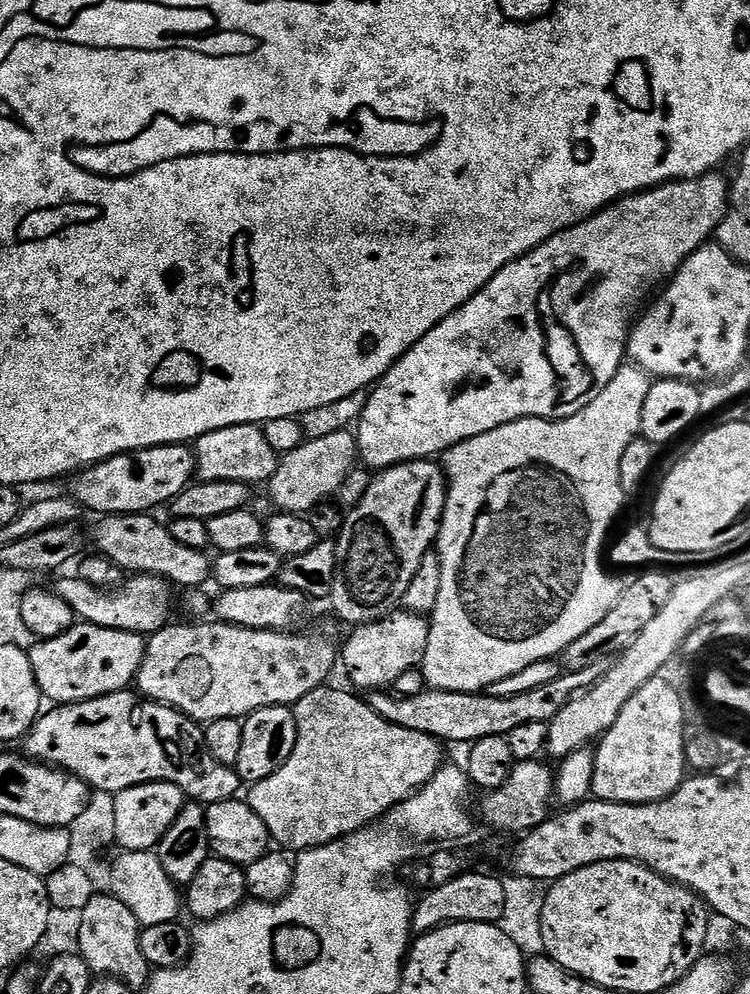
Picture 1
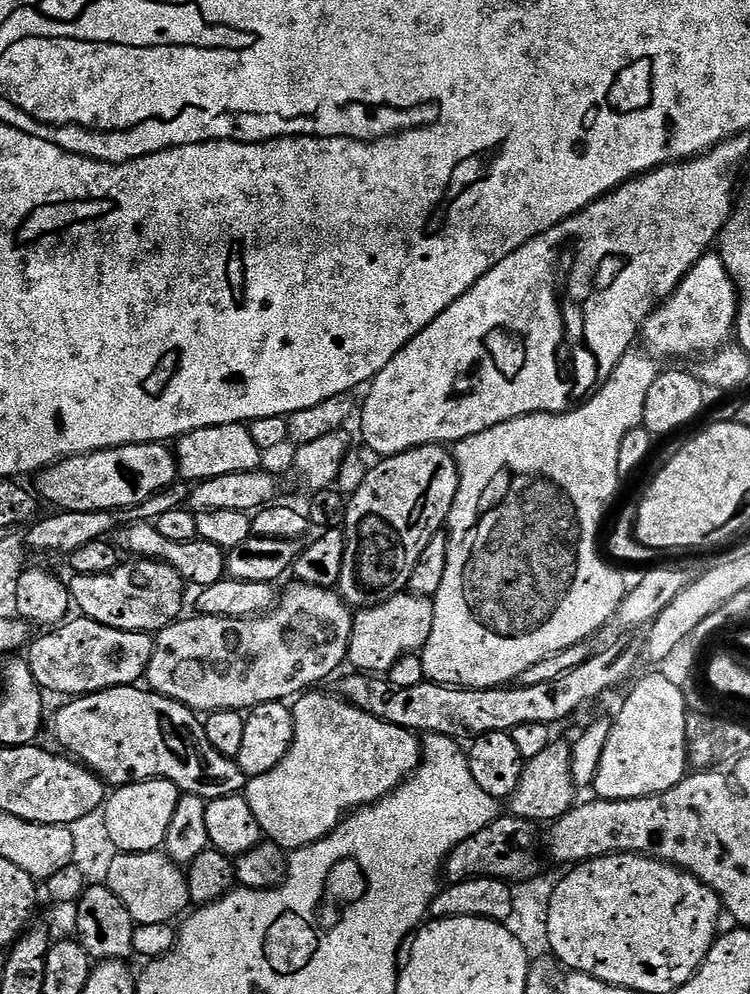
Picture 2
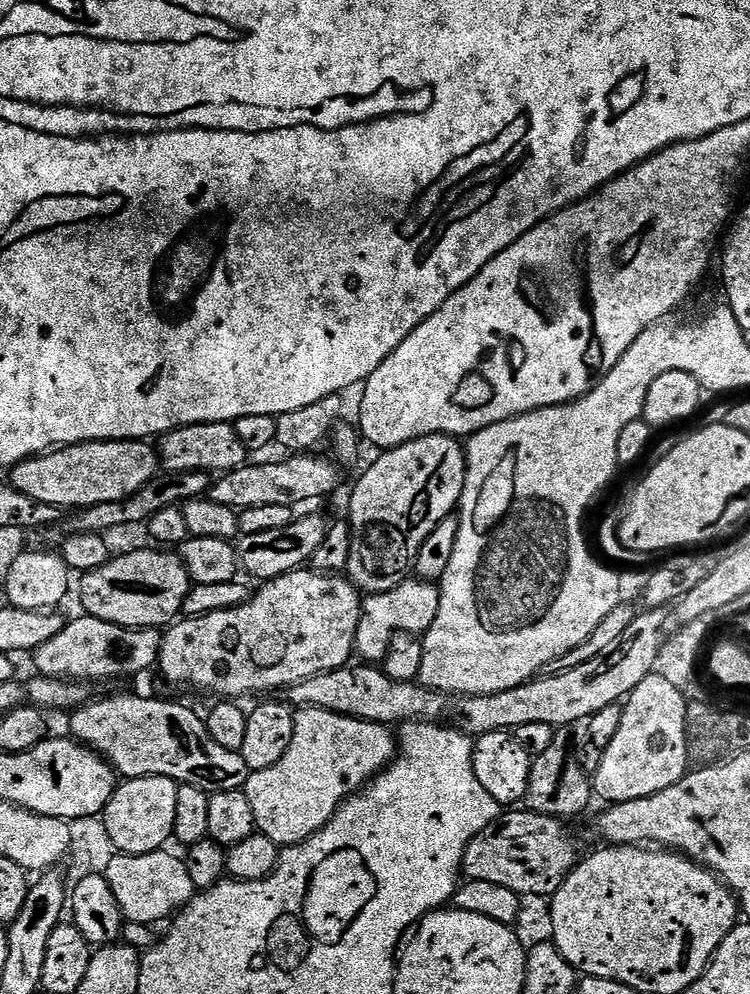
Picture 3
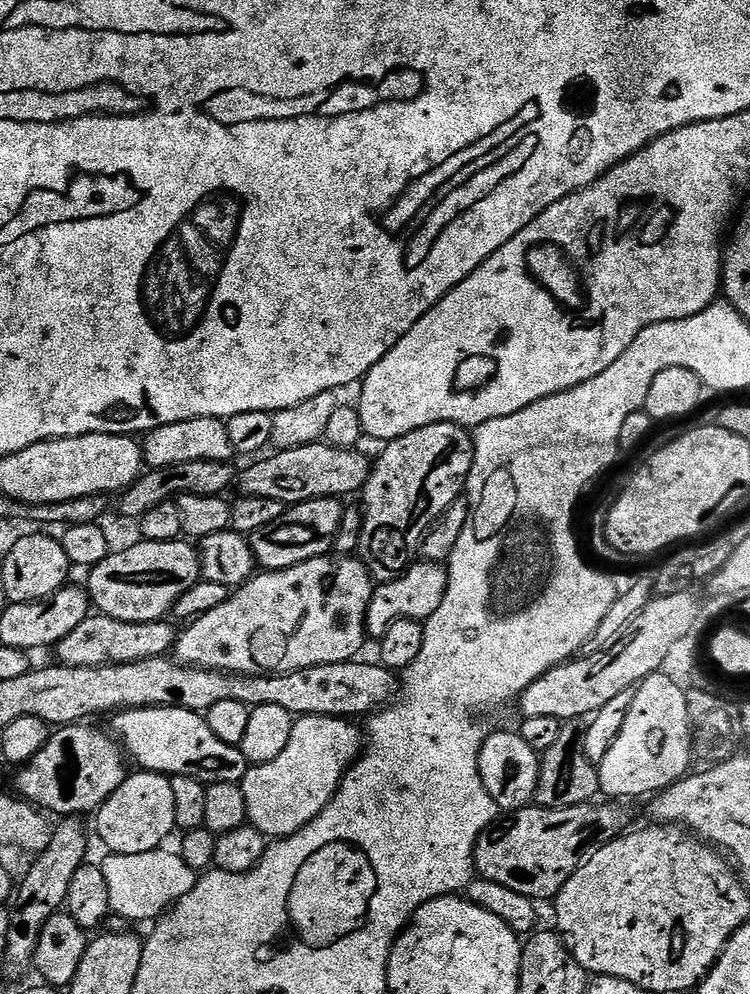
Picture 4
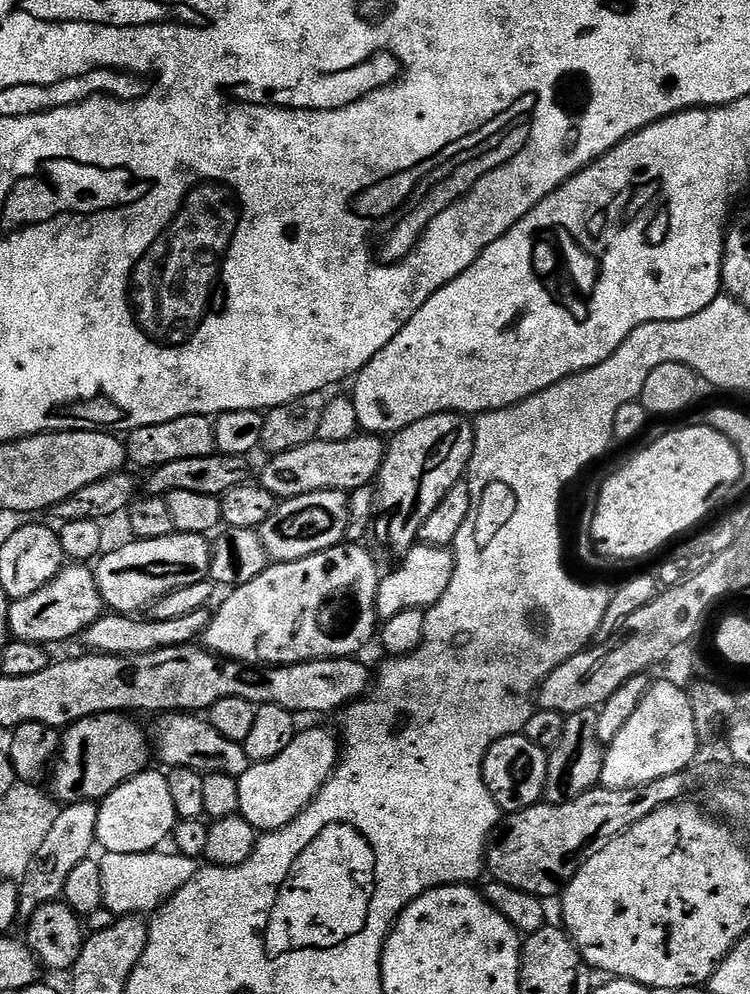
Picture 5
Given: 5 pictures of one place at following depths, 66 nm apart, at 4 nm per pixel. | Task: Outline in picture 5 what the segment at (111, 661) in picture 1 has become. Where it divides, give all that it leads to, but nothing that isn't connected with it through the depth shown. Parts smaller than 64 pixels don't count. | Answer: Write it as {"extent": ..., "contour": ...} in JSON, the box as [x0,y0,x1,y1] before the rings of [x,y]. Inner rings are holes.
{"extent":[82,608,212,656],"contour":[[[199,608],[194,610],[194,614],[185,614],[183,618],[170,618],[169,620],[157,620],[155,618],[149,618],[149,620],[140,619],[144,618],[133,618],[128,614],[101,615],[100,619],[94,621],[82,634],[82,641],[84,640],[85,646],[88,647],[85,649],[92,652],[105,652],[106,654],[125,656],[126,654],[150,654],[150,650],[162,650],[163,648],[191,644],[197,638],[203,637],[206,626],[212,621],[212,612],[208,608]]]}

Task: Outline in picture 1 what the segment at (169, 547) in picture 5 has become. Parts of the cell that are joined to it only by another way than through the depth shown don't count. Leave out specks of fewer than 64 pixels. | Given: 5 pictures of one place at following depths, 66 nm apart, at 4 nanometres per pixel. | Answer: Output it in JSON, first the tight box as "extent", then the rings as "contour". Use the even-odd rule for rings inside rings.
{"extent":[54,574,173,634],"contour":[[[72,574],[62,577],[54,585],[54,591],[56,596],[62,598],[62,602],[66,602],[72,613],[85,624],[151,634],[162,631],[170,623],[168,615],[172,612],[173,589],[161,576],[132,574],[123,584],[106,589],[94,586],[90,582],[81,580],[79,575]]]}

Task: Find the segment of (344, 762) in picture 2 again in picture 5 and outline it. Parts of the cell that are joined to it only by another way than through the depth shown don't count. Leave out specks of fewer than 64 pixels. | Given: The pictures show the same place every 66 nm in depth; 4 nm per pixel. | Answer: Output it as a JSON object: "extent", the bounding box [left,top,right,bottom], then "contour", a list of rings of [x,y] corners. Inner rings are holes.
{"extent":[238,728,342,833],"contour":[[[324,728],[297,731],[290,746],[286,746],[278,758],[249,763],[246,774],[238,777],[239,815],[257,833],[273,832],[294,822],[294,818],[298,818],[298,814],[316,798],[336,769],[342,751],[337,737],[333,733],[332,736]]]}

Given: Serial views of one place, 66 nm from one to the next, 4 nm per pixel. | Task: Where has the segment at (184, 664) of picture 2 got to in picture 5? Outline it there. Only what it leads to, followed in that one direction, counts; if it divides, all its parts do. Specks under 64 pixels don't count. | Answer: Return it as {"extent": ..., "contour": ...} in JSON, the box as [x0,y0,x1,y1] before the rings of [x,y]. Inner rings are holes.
{"extent":[202,542,382,666],"contour":[[[345,542],[334,546],[330,550],[322,550],[318,554],[310,554],[310,558],[302,558],[298,562],[286,562],[278,564],[269,563],[268,569],[262,574],[258,574],[258,578],[254,578],[254,582],[246,582],[242,586],[231,589],[227,593],[228,596],[220,604],[220,609],[212,612],[212,621],[206,626],[202,637],[203,647],[209,652],[216,653],[217,656],[225,656],[231,660],[237,660],[243,664],[251,664],[253,666],[275,666],[277,664],[301,664],[302,662],[310,662],[311,660],[337,660],[340,656],[349,658],[360,654],[360,651],[367,646],[378,632],[378,617],[376,614],[376,595],[378,594],[378,586],[380,585],[380,577],[382,569],[376,565],[376,560],[370,553],[356,542]]]}

